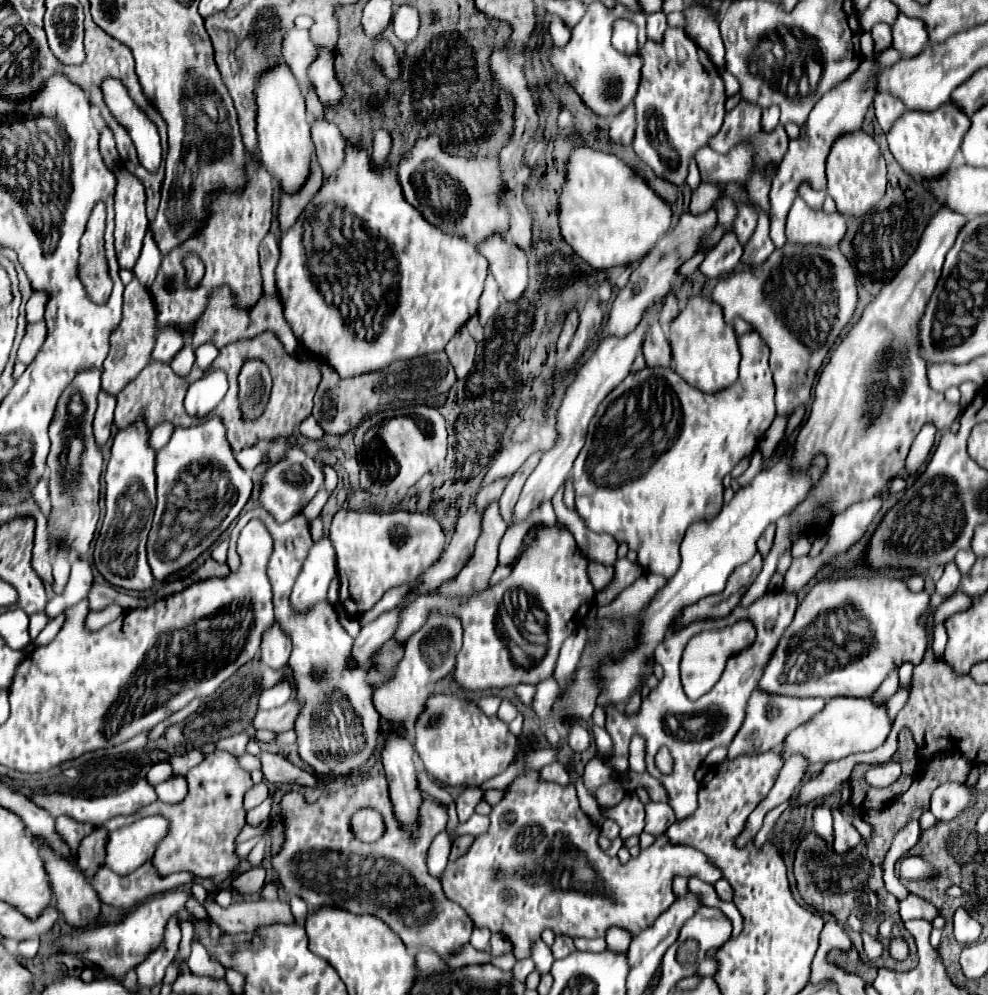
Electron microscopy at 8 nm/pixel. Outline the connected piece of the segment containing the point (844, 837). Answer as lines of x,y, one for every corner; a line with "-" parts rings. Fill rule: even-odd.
833,810
833,820
835,820
835,852
837,854
845,854
849,850
853,850
863,838
861,834
855,830
855,826
839,812
839,810

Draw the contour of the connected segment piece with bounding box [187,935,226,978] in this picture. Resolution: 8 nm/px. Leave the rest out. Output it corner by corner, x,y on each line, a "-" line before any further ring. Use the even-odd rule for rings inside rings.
196,935
193,936
191,942
191,956
189,956
187,964
193,970
193,974
197,974
197,976
215,978
223,978
225,976
226,970
221,966
221,962
217,962
215,958
211,958
211,954
207,952
207,948
197,941

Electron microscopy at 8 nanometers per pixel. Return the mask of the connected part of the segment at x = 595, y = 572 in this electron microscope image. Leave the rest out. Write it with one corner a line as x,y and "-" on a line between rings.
595,562
589,564
589,576
591,576
591,582
597,592
607,588
607,584
613,580
613,574
615,574
613,566
603,566
603,564
595,564

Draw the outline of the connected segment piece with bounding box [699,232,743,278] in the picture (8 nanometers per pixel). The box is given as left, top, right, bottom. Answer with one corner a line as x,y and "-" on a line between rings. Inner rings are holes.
731,232
727,236
723,236
721,242
713,250
709,250
709,254
701,262
699,270
707,278
719,278
719,276
735,270
735,266
741,260
741,254
743,254
743,246
737,242
737,236

